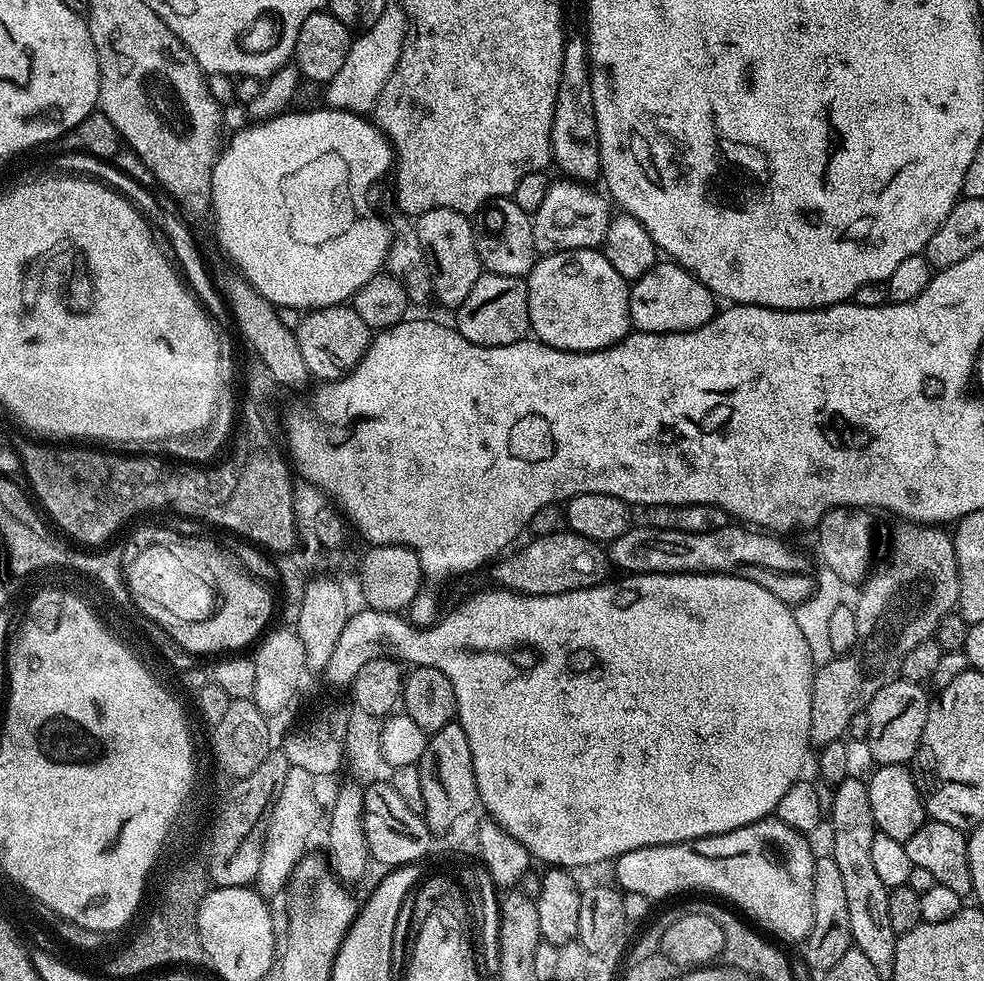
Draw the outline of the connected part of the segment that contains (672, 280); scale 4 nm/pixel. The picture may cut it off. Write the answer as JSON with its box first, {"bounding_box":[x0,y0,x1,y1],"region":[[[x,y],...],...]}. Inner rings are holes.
{"bounding_box":[628,262,717,332],"region":[[[657,262],[628,290],[628,319],[631,327],[638,332],[693,332],[698,330],[698,326],[706,326],[706,322],[710,322],[717,311],[717,297],[712,295],[705,284],[698,282],[698,278],[694,278],[675,262]]]}

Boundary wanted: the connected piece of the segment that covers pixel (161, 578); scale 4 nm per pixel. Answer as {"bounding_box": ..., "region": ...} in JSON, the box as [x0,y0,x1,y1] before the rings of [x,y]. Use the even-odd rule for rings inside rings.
{"bounding_box":[126,546,218,625],"region":[[[157,546],[152,551],[139,555],[139,560],[133,564],[132,572],[126,576],[130,592],[140,592],[147,600],[156,600],[156,604],[168,604],[176,616],[184,616],[184,623],[199,625],[202,620],[211,617],[218,604],[218,596],[211,583],[205,577],[199,576],[193,570],[180,570],[176,549],[172,546]]]}

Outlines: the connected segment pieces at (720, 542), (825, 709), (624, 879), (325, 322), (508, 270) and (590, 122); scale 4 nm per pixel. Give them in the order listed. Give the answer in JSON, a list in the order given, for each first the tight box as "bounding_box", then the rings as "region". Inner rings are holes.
[{"bounding_box":[610,526,817,606],"region":[[[633,526],[626,534],[611,541],[610,560],[624,574],[649,572],[698,572],[718,576],[741,576],[749,585],[763,590],[771,599],[797,606],[810,598],[817,586],[817,573],[796,548],[783,544],[781,537],[748,526],[729,526],[706,534],[682,534]]]},{"bounding_box":[808,522,960,749],"region":[[[908,522],[900,527],[904,528],[898,529],[892,536],[892,558],[889,560],[888,565],[886,565],[881,572],[876,574],[874,572],[873,575],[865,581],[863,587],[859,589],[859,591],[861,590],[860,597],[854,600],[856,617],[858,618],[858,642],[852,647],[851,652],[837,655],[828,665],[815,669],[812,678],[814,682],[814,694],[810,698],[810,738],[808,742],[809,745],[815,746],[817,749],[825,748],[827,744],[835,740],[845,739],[848,727],[850,726],[850,718],[854,718],[854,714],[865,711],[868,707],[868,703],[874,698],[874,694],[878,694],[878,690],[882,690],[882,686],[886,686],[891,680],[895,680],[900,676],[900,667],[906,658],[906,654],[910,654],[910,650],[914,650],[914,646],[918,646],[922,642],[933,639],[936,635],[936,627],[940,619],[942,619],[947,612],[953,611],[960,603],[960,579],[958,578],[956,570],[956,555],[954,554],[951,535],[940,526],[925,526],[923,524]]]},{"bounding_box":[614,818,817,942],"region":[[[775,818],[759,820],[750,826],[742,826],[738,830],[730,830],[717,836],[703,836],[681,844],[659,844],[630,850],[617,856],[614,861],[615,883],[624,892],[646,894],[646,898],[653,902],[659,902],[663,896],[672,896],[675,892],[688,892],[691,888],[717,892],[718,895],[725,896],[729,901],[724,900],[739,909],[753,925],[759,926],[765,933],[773,932],[777,937],[772,936],[777,941],[803,942],[808,939],[814,926],[814,866],[817,853],[812,852],[808,840],[805,833],[786,826],[786,822]]]},{"bounding_box":[295,303,374,382],"region":[[[343,303],[326,306],[325,308],[311,309],[303,317],[295,330],[295,334],[298,350],[302,350],[302,358],[306,361],[309,373],[313,377],[317,376],[317,381],[327,382],[342,378],[347,372],[351,372],[353,366],[366,354],[374,332],[373,329],[366,326],[366,322],[362,322],[362,318],[358,318],[358,314],[351,306]]]},{"bounding_box":[472,198,538,278],"region":[[[511,198],[489,200],[482,205],[472,220],[472,233],[480,263],[489,272],[524,278],[536,265],[538,253],[534,246],[532,216],[518,210]]]},{"bounding_box":[552,35,600,182],"region":[[[569,35],[564,41],[562,78],[558,82],[558,98],[552,119],[552,158],[565,177],[575,182],[599,181],[600,143],[592,97],[592,73],[588,62],[588,49],[583,35]]]}]

